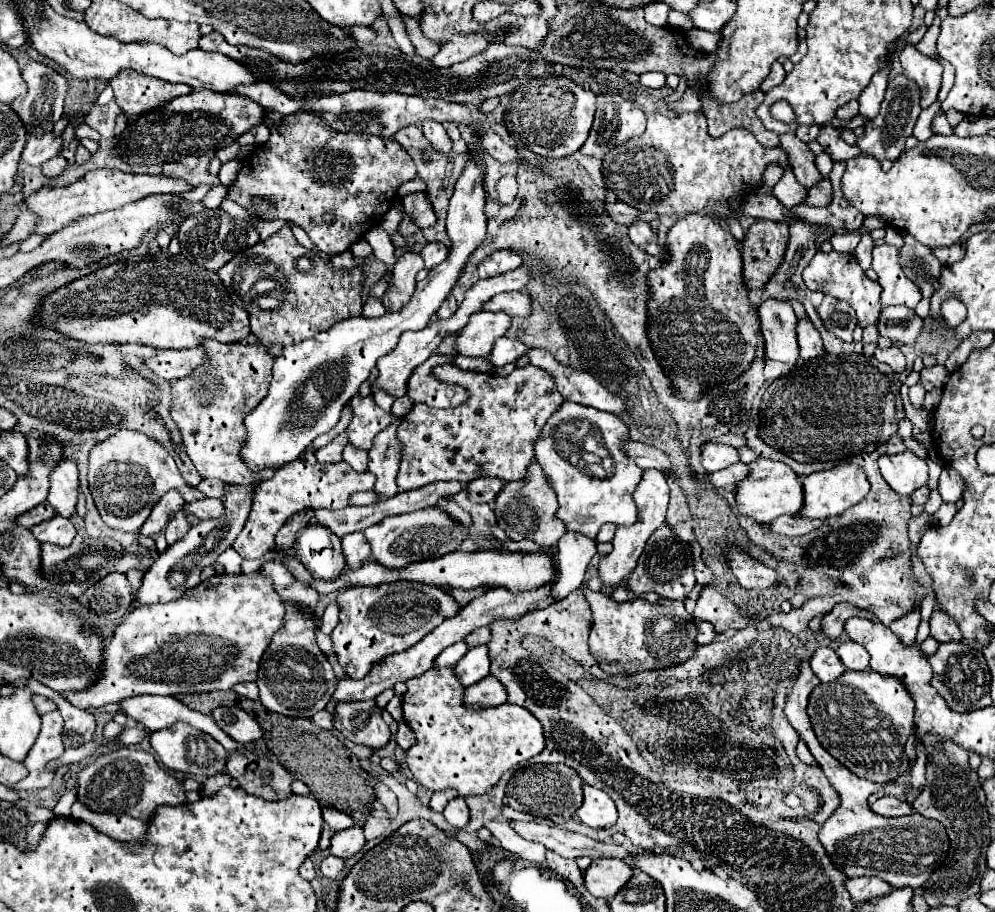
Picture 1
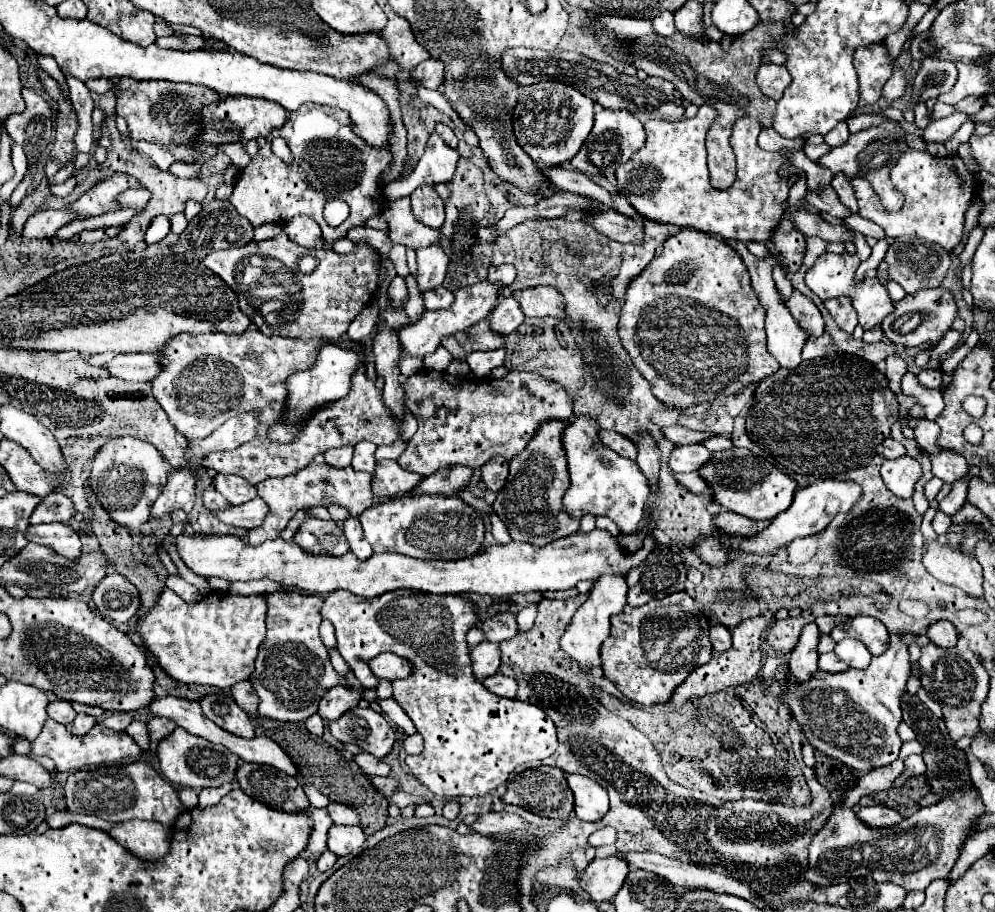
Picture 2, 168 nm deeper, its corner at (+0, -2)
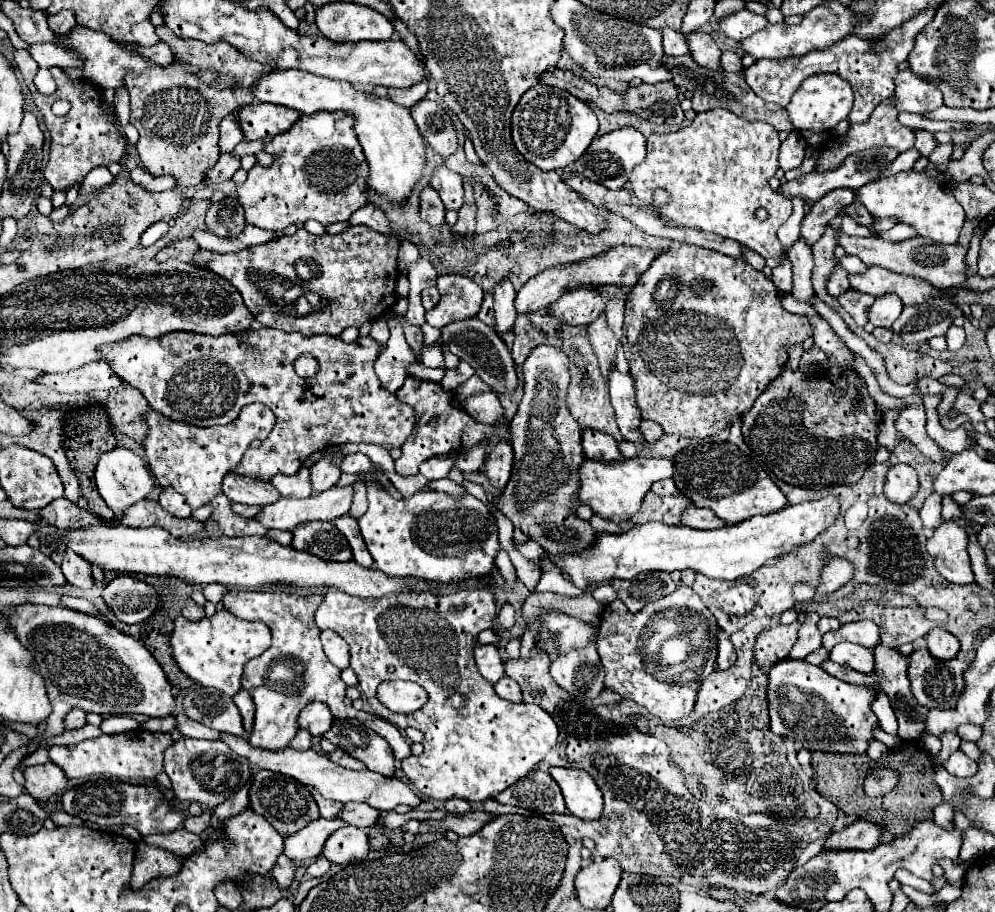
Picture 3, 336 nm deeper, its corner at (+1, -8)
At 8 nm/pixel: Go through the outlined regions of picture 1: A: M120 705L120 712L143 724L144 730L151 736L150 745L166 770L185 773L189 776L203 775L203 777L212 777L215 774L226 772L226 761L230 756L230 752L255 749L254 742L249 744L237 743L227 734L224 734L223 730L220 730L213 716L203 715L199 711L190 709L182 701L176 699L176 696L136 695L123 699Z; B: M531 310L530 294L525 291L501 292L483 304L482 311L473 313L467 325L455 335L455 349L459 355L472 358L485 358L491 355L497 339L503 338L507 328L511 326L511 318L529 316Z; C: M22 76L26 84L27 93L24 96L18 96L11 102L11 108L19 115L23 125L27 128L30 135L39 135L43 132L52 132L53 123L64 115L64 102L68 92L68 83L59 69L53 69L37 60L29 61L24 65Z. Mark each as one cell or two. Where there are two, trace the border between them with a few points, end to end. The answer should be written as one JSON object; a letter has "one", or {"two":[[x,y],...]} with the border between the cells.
{"A":{"two":[[149,733],[171,726],[177,721],[183,721],[209,734],[230,751]]},"B":{"two":[[482,310],[501,311],[511,317]]},"C":"one"}

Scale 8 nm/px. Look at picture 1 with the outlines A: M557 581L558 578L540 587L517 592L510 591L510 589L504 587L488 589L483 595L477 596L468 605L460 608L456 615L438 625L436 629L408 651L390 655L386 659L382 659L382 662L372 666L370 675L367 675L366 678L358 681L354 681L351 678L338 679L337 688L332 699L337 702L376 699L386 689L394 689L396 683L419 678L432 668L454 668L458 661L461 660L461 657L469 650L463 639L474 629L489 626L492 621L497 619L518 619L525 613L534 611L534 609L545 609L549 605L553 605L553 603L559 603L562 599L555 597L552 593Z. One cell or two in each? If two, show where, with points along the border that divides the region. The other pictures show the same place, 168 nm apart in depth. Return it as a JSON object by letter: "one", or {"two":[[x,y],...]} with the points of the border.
{"A":{"two":[[462,641],[459,640],[447,646],[434,659],[432,662],[433,667]]}}

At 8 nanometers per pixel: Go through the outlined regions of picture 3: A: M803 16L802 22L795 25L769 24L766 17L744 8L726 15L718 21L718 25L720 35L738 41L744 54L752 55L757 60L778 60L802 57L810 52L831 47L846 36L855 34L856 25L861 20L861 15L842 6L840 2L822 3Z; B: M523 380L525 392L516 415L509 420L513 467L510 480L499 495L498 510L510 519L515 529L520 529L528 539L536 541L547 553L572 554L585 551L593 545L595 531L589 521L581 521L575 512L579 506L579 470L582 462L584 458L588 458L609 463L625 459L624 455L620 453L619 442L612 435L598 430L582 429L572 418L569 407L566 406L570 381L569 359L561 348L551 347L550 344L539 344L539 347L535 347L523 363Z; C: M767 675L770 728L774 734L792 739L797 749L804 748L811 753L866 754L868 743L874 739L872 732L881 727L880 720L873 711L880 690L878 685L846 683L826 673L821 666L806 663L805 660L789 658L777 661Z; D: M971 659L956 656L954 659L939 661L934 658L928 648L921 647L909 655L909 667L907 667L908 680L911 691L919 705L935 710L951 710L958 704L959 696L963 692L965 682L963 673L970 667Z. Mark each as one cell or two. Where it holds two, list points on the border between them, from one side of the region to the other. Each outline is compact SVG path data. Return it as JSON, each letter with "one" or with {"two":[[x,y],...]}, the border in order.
{"A":{"two":[[768,24],[753,33],[739,42]]},"B":{"two":[[582,429],[580,431],[580,444],[585,457]]},"C":"one","D":"one"}

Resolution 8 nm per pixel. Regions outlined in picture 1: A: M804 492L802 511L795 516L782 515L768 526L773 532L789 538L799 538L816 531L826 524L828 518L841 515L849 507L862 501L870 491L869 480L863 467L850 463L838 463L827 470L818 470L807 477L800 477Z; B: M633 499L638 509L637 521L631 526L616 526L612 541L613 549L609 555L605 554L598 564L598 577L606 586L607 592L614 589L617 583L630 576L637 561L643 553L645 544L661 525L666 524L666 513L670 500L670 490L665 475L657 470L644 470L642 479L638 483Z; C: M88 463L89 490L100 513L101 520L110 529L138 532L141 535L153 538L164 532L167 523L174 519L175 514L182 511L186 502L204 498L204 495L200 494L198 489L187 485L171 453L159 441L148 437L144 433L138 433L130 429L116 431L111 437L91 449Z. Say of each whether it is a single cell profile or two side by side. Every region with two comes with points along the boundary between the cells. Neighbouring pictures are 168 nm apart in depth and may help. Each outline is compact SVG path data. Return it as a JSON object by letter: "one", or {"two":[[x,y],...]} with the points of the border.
{"A":{"two":[[798,515],[806,515],[826,521]]},"B":"one","C":{"two":[[186,501],[176,490],[169,490],[152,507],[146,520],[139,527],[139,531]]}}

